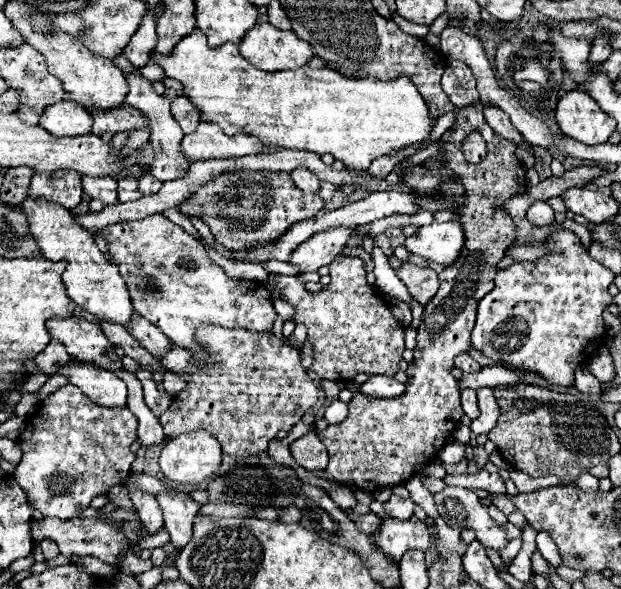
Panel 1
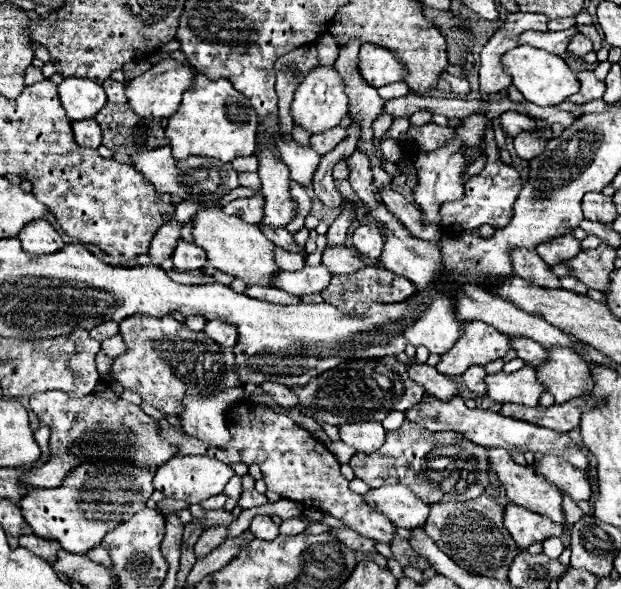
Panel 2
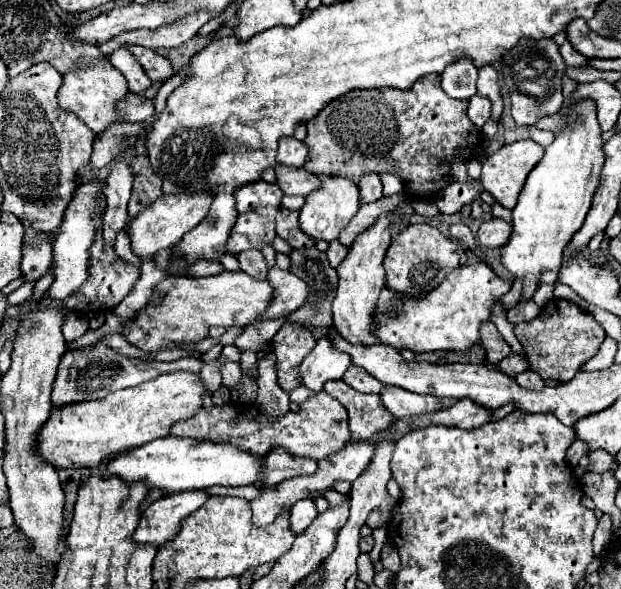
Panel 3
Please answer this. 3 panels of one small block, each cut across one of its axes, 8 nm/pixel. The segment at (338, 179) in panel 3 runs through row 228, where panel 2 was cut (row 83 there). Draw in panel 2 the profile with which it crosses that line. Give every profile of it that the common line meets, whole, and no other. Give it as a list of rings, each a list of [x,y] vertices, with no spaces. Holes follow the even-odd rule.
[[[318,66],[314,68],[306,80],[298,86],[294,94],[294,102],[290,106],[294,124],[310,132],[312,136],[318,132],[326,132],[328,128],[334,128],[340,124],[340,120],[348,114],[348,96],[344,94],[344,84],[334,68]]]

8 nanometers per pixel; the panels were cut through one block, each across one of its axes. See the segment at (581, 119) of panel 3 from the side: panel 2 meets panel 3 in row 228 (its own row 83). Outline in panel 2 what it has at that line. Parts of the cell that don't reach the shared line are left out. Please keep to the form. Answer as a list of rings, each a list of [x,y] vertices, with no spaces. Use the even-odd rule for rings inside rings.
[[[528,44],[516,46],[510,52],[506,52],[502,56],[502,64],[504,70],[512,76],[512,84],[524,94],[528,102],[536,106],[556,106],[580,90],[580,82],[576,80],[576,74],[568,68],[568,64],[560,56],[540,48],[532,48]]]

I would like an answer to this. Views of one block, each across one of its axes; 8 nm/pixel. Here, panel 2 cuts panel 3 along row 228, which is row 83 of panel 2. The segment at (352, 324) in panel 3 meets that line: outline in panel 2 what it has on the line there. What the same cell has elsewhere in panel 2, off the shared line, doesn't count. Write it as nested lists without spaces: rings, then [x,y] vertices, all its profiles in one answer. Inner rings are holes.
[[[362,44],[360,54],[358,54],[358,70],[362,78],[372,84],[374,88],[400,82],[402,76],[406,74],[396,56],[380,46],[374,44]]]

